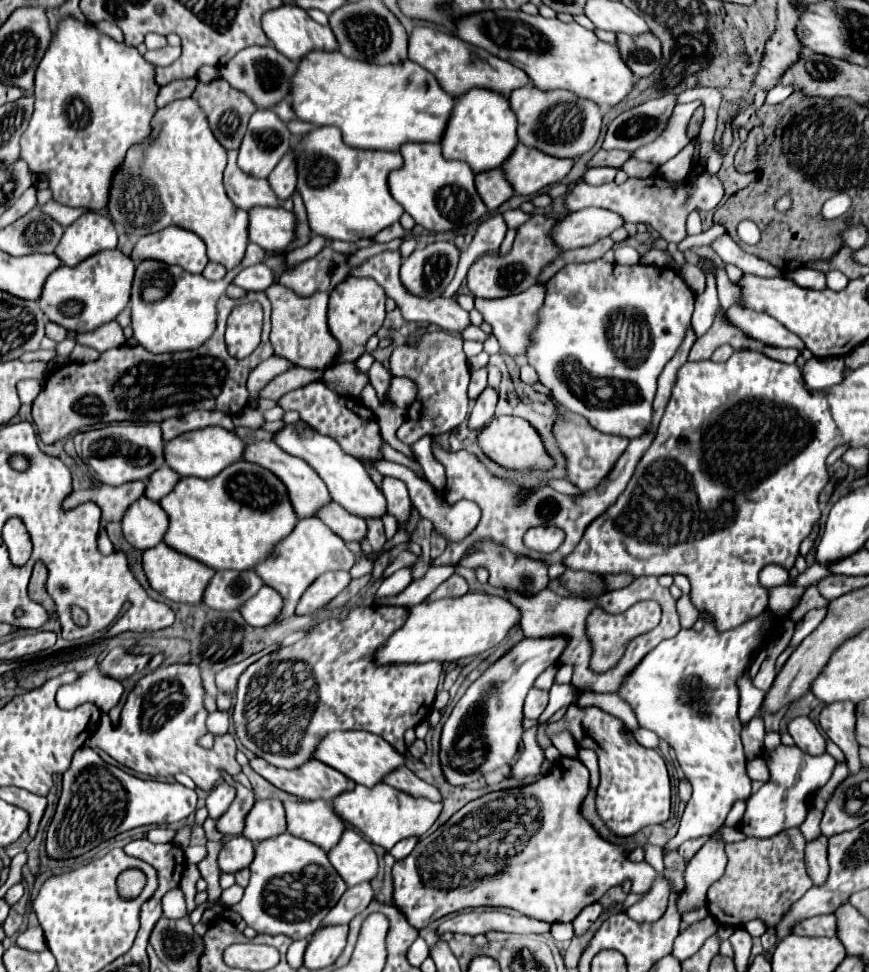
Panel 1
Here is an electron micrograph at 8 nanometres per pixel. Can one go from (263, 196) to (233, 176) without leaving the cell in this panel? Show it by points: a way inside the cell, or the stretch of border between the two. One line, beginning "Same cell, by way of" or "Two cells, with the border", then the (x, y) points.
Same cell, by way of (245, 195)

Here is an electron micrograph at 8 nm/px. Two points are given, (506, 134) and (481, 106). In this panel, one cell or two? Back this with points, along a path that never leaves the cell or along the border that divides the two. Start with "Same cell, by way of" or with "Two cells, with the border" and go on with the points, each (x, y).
Same cell, by way of (492, 107)

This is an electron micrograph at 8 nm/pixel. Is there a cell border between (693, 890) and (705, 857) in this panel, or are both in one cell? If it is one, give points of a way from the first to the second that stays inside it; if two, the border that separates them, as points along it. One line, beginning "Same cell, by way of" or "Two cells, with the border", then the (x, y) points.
Same cell, by way of (699, 874)

